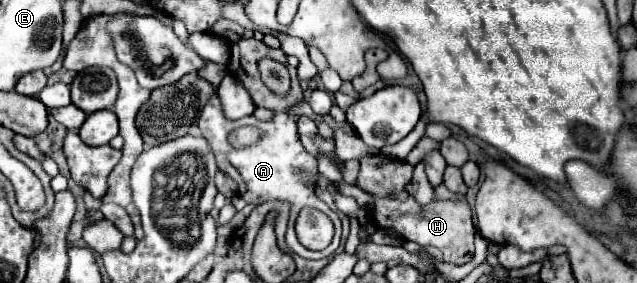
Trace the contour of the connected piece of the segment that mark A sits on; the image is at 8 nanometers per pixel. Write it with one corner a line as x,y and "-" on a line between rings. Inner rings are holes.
214,95
214,97
210,97
210,101
206,103
206,107
202,109
198,127
200,127
200,133
202,133
202,135
208,139
208,143
212,145
212,151
214,151
214,155
216,155
218,165
224,167
224,169
232,167
232,169
238,173
240,183
242,183
242,187
238,189
238,195
240,195
248,205
258,205
258,203
274,201
274,199
278,199
278,201
288,201
288,203
290,203
290,219
288,219
286,243
288,243
288,247
290,247
294,253
298,253
298,255
304,257
304,259
324,259
324,257
332,255
332,253
338,249
338,245
340,245
340,219
338,219
338,215
336,215
332,209
328,209
328,205
316,197
314,189
308,187
308,185
296,175
298,169
314,171
316,159
304,149
304,145
300,145
296,121
294,121
290,115
286,115
286,113
274,113
274,121
272,121
272,123
258,121
258,119
252,117
252,115
250,115
250,117
244,117
244,119
240,119
240,121
228,121
228,119
224,117
222,109
220,109
218,97
-
244,125
258,127
258,129
264,131
264,133
262,133
262,137
260,137
256,143
252,143
252,145
248,145
248,147
236,149
236,147
230,145
228,133
234,131
234,129
238,129
238,127
244,127
-
302,207
314,207
314,209
318,209
318,211
322,211
322,213
326,213
326,215
332,219
332,223
334,223
334,227
336,227
336,235
334,235
332,243
330,243
326,249
322,249
322,251
310,251
310,249
306,249
304,245
300,245
300,241
296,239
294,221
296,221
296,217
298,217
298,213
300,213

